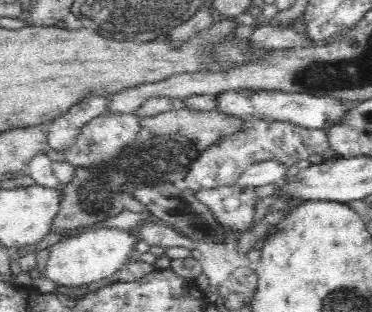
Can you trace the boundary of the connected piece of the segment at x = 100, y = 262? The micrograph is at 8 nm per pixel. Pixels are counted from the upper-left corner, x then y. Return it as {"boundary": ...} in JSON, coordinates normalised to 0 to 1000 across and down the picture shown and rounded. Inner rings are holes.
{"boundary":[[[258,734],[220,747],[137,788],[132,830],[113,888],[153,920],[177,926],[226,926],[258,901],[301,894],[352,817],[371,760],[315,734]]]}

